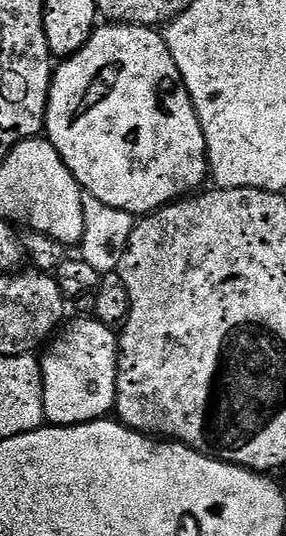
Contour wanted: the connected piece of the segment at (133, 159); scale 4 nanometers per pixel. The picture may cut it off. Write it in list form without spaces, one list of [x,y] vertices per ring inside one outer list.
[[[100,25],[90,40],[73,57],[62,59],[54,67],[47,105],[45,137],[53,144],[53,148],[57,148],[69,172],[73,172],[73,176],[86,193],[97,196],[97,200],[101,200],[101,204],[109,204],[109,208],[121,208],[121,212],[129,212],[136,216],[146,216],[160,210],[162,206],[170,206],[176,200],[194,195],[202,187],[199,185],[203,181],[206,183],[209,178],[205,132],[201,132],[201,120],[197,120],[193,100],[181,80],[181,72],[177,72],[177,64],[173,64],[173,56],[167,47],[166,37],[158,29],[149,26]]]

